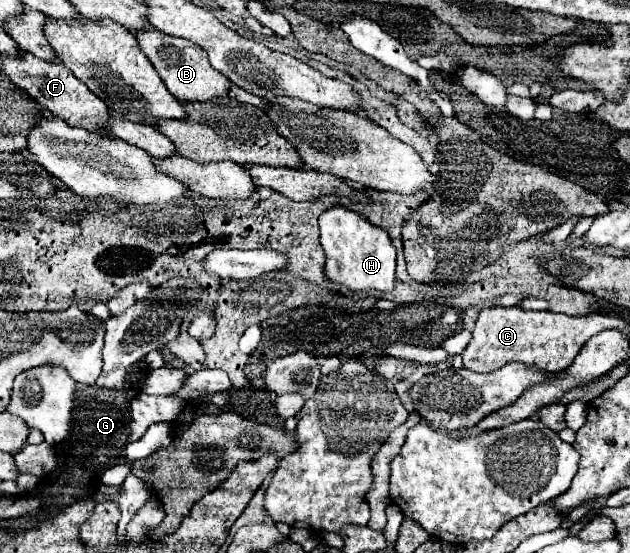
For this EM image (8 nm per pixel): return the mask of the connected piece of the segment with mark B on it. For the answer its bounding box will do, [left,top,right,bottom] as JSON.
[134,26,230,102]

